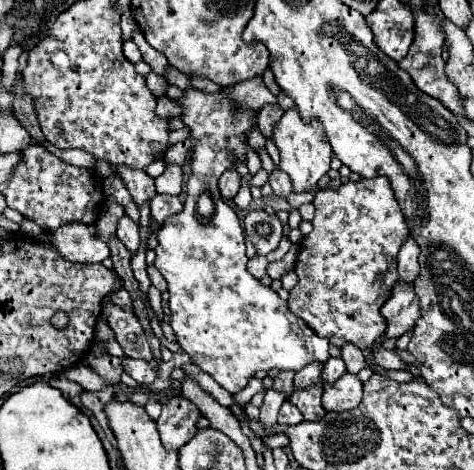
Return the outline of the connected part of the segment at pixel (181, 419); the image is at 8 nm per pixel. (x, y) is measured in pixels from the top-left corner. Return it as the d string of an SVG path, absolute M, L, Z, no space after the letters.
M172 397L162 407L162 415L156 419L162 445L170 451L178 451L196 435L196 421L200 417L202 415L194 403L184 397Z

